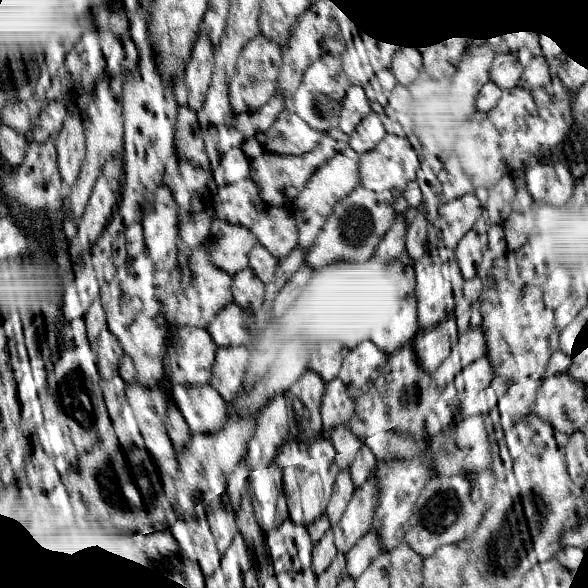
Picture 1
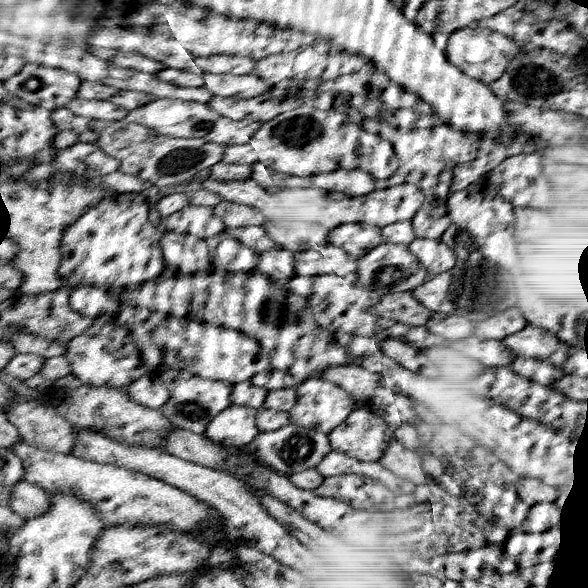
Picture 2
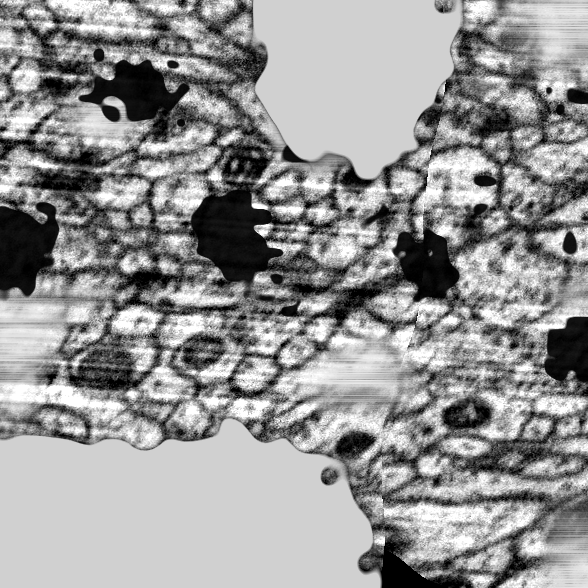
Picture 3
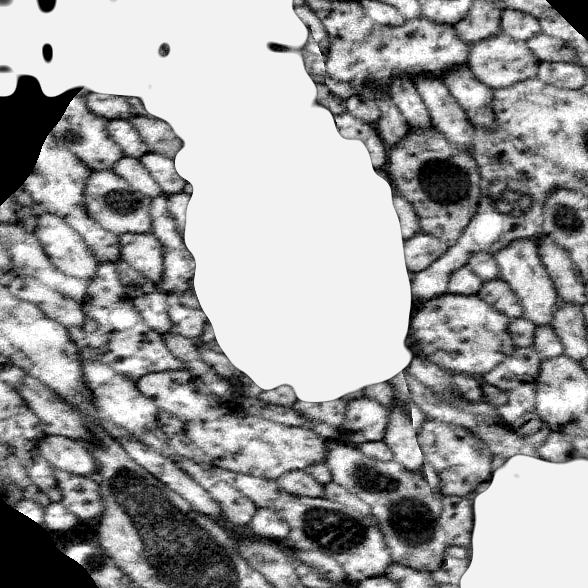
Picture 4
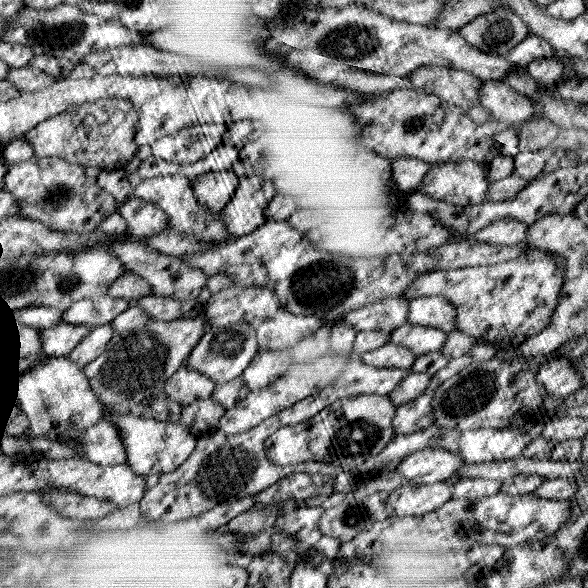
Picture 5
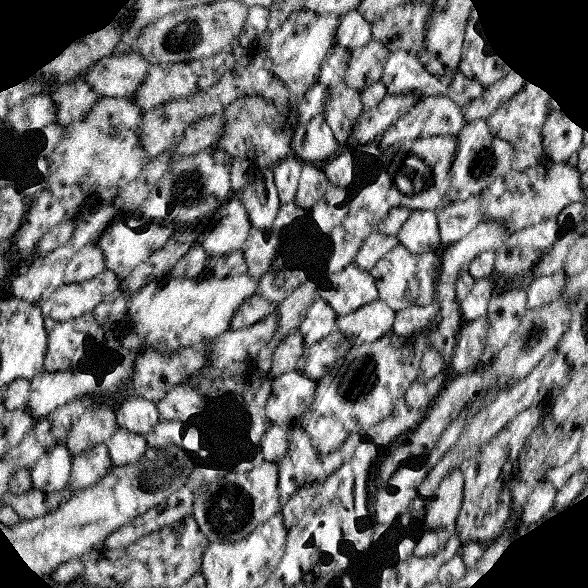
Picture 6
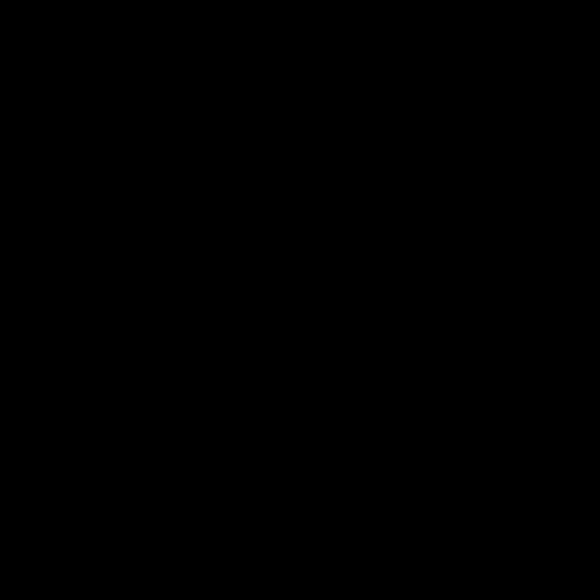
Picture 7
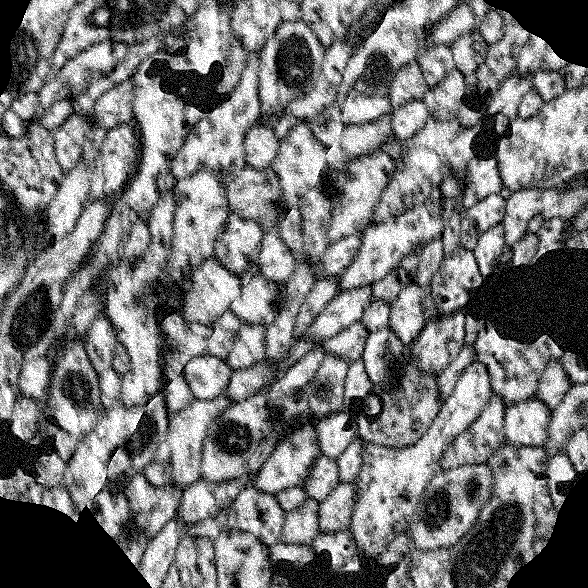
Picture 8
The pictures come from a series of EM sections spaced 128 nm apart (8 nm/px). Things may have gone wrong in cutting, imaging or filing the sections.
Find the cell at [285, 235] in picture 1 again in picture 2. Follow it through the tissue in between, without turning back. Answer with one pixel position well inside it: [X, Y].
[390, 269]

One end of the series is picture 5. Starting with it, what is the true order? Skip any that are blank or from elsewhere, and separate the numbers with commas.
5, 2, 3, 4, 1, 8, 6

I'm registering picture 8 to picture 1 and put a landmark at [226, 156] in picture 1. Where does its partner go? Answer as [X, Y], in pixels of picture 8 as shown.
[250, 143]

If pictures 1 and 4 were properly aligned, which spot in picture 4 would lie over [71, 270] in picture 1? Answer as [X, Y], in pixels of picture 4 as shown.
[195, 498]

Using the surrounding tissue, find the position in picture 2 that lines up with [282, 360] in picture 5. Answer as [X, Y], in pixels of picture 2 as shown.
[339, 238]

